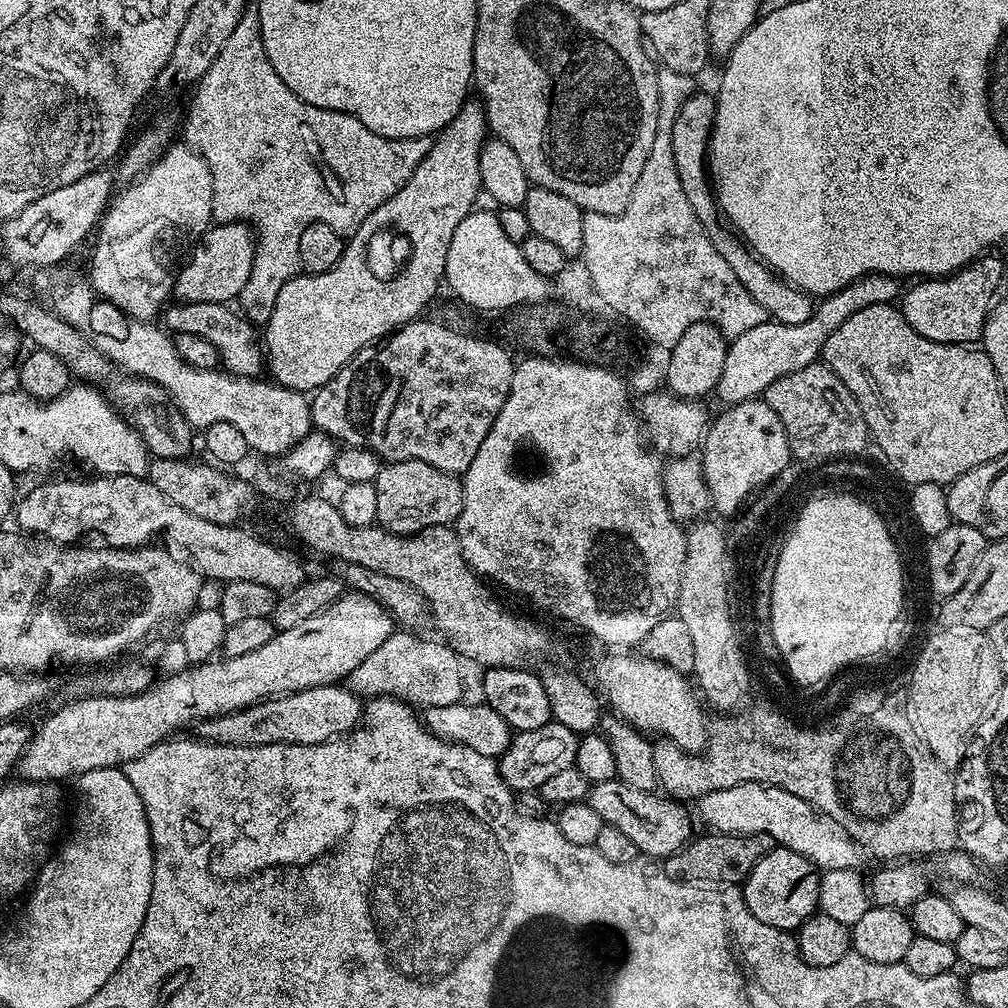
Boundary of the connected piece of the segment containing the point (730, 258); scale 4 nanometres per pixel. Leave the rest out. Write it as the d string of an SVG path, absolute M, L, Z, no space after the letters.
M697 90L686 102L682 102L682 110L678 110L678 118L674 118L674 166L678 166L678 179L682 182L682 190L686 190L686 198L698 214L702 226L708 231L710 242L714 242L714 250L726 258L730 270L738 274L738 282L746 286L750 298L758 302L768 311L769 317L778 324L804 324L814 315L814 300L807 292L800 291L787 280L781 280L763 260L750 251L747 244L722 219L722 213L716 203L713 185L710 183L710 172L706 161L710 156L710 141L716 126L716 98L711 91Z

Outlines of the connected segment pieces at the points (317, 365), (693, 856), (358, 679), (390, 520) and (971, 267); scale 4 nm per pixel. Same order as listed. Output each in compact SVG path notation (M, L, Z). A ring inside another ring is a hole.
M476 98L465 100L452 121L435 133L430 150L422 162L418 162L402 190L382 202L382 206L371 212L366 222L347 237L342 258L338 258L335 266L325 272L298 274L278 290L278 302L274 302L274 310L262 328L266 372L268 368L267 375L275 383L295 392L311 394L331 382L338 370L350 363L357 352L385 339L423 313L420 311L435 298L440 284L442 288L450 238L454 238L458 222L475 209L475 198L481 190L478 158L489 136L483 103Z
M719 834L697 835L695 839L684 845L674 856L667 857L662 867L667 876L675 880L687 880L697 884L740 884L777 847L770 834L754 834L753 836L721 836Z
M396 630L346 678L351 691L361 698L402 700L420 710L454 706L465 699L461 657L443 639L427 640L412 630Z
M394 460L385 463L374 481L378 514L376 524L399 536L413 536L434 526L455 525L462 514L462 480L459 475L438 470L430 462Z
M996 254L981 255L950 276L924 278L913 283L916 285L909 292L907 289L898 300L899 310L906 322L910 322L922 338L930 338L930 342L968 346L979 341L988 313L992 311L1001 291L1000 283L1004 280L1004 264L992 255Z

